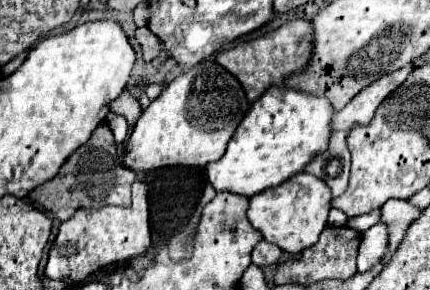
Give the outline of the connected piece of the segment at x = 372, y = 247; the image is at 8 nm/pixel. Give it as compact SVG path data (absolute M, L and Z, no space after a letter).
M381 223L363 231L357 255L359 273L369 271L375 263L379 263L381 257L385 257L385 247L387 247L387 231L385 227L381 227Z

